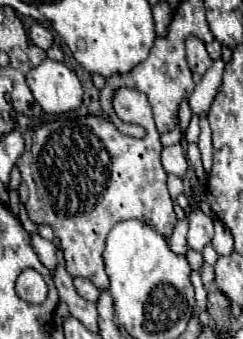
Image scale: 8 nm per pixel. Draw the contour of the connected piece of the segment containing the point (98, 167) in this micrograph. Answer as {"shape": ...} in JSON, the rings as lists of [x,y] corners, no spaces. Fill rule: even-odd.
{"shape":[[[121,87],[113,95],[113,109],[121,121],[145,127],[147,135],[143,139],[123,135],[109,119],[95,115],[59,117],[35,129],[31,151],[27,145],[17,161],[21,178],[28,187],[25,209],[31,221],[49,225],[61,243],[65,269],[73,277],[89,279],[101,291],[109,287],[101,253],[107,233],[115,223],[139,219],[163,237],[169,237],[177,221],[165,185],[167,173],[161,165],[159,131],[147,97],[137,89]],[[63,133],[69,133],[67,143],[63,143]]]}

